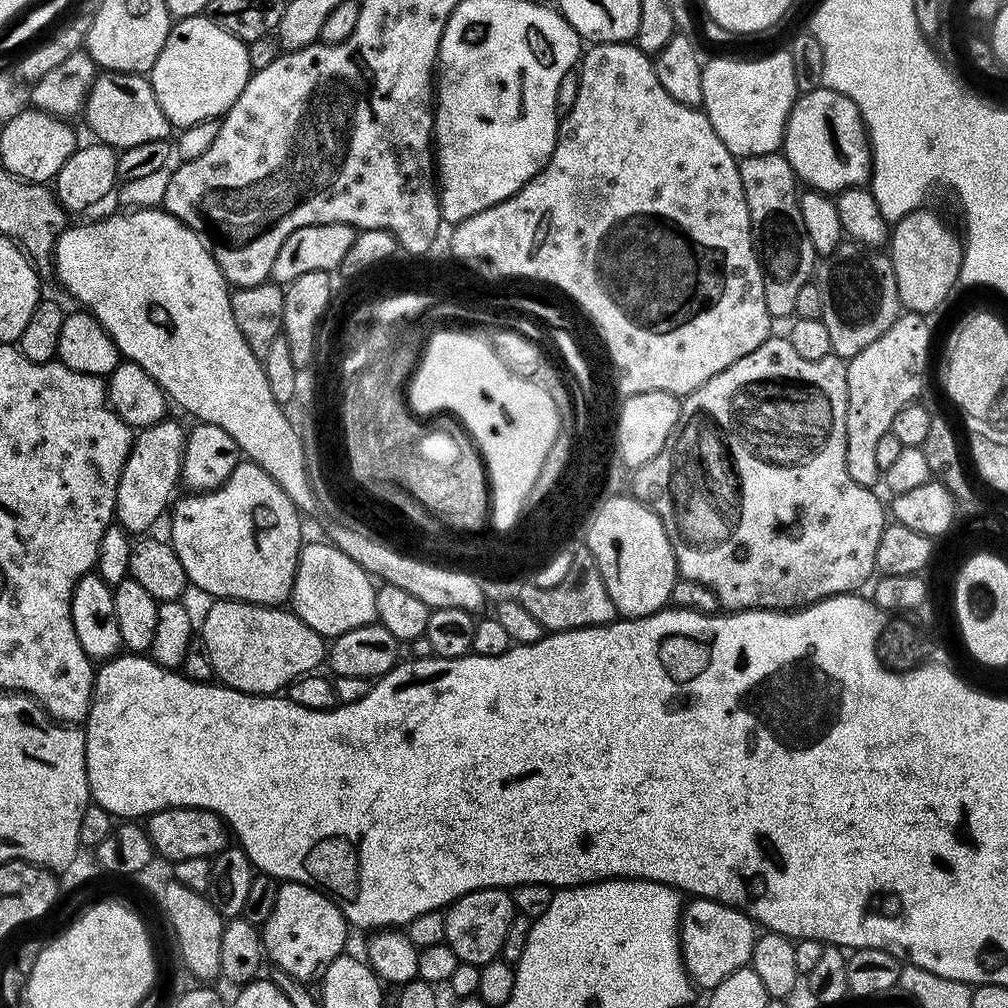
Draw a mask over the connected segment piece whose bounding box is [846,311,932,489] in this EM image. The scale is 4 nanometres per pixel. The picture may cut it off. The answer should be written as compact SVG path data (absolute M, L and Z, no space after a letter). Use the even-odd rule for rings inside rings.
M905 311L875 342L870 342L866 350L858 350L847 361L846 370L846 470L850 470L850 478L858 482L858 486L875 489L876 483L882 480L882 472L878 468L876 450L882 434L892 431L892 423L902 410L902 406L913 403L916 396L924 388L924 375L928 372L928 347L932 344L932 332L923 315Z

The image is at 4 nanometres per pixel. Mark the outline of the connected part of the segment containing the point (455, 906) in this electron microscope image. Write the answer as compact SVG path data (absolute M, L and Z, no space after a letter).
M483 888L459 896L444 912L444 943L450 946L450 950L454 950L462 964L486 965L500 956L502 946L506 942L506 930L510 930L513 915L511 895L503 888Z

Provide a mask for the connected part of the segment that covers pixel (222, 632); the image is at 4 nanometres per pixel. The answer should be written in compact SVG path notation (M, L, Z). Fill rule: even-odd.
M217 599L212 602L208 608L208 613L204 616L204 625L199 625L198 636L204 639L204 648L208 651L208 660L212 663L212 668L216 671L215 679L221 684L227 684L228 687L238 690L239 692L248 692L252 696L271 696L280 694L287 689L289 684L299 680L300 677L306 676L317 671L319 664L323 665L326 660L326 640L320 636L310 626L306 626L306 622L302 622L302 618L298 618L295 612L284 606L269 606L266 604L247 604L244 600L222 600Z

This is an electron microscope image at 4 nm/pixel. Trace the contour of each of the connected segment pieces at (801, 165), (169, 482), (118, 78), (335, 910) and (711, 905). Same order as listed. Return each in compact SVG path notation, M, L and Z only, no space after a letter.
M818 87L803 93L792 105L788 125L784 127L784 157L790 162L797 181L809 189L825 194L839 194L848 188L858 188L869 183L872 174L872 149L868 143L868 133L864 130L864 120L858 106L850 102L841 92L832 88Z
M166 418L149 428L139 429L132 442L132 453L126 458L122 478L118 482L115 523L129 534L148 534L160 515L167 513L172 491L181 483L180 467L184 461L186 428L173 418Z
M101 71L88 91L83 116L89 130L96 135L93 137L117 150L139 146L142 142L168 140L174 132L174 125L168 121L166 114L162 114L162 106L158 106L151 79L134 72Z
M284 882L277 887L274 910L270 910L270 918L262 926L264 954L286 974L312 982L323 976L326 966L345 951L348 932L350 925L331 896L309 884Z
M692 898L683 905L680 946L684 953L684 969L697 989L716 988L718 982L730 978L734 970L749 967L757 939L757 925L746 913L731 908L729 904Z

